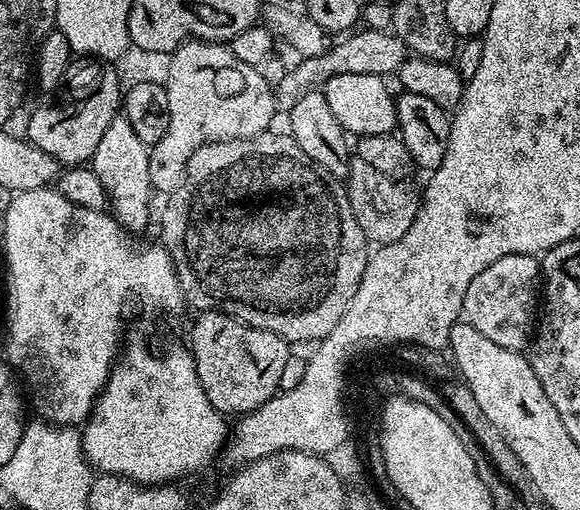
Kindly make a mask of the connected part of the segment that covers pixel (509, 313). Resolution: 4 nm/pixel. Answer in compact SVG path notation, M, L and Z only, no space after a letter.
M506 255L498 259L498 263L490 263L490 267L466 287L463 320L482 331L486 339L498 343L498 347L527 350L538 313L538 282L541 277L541 262L530 255Z

